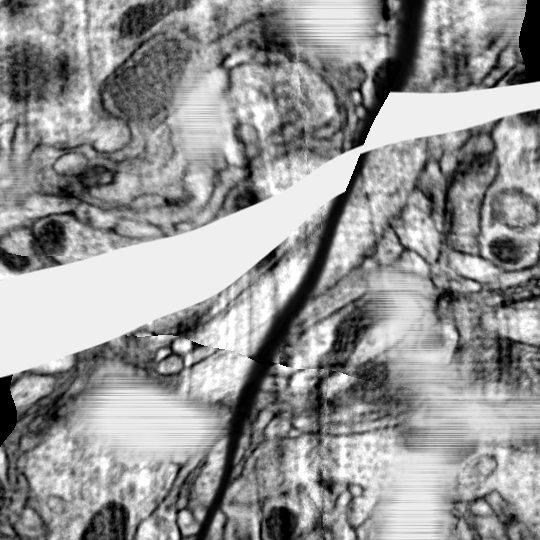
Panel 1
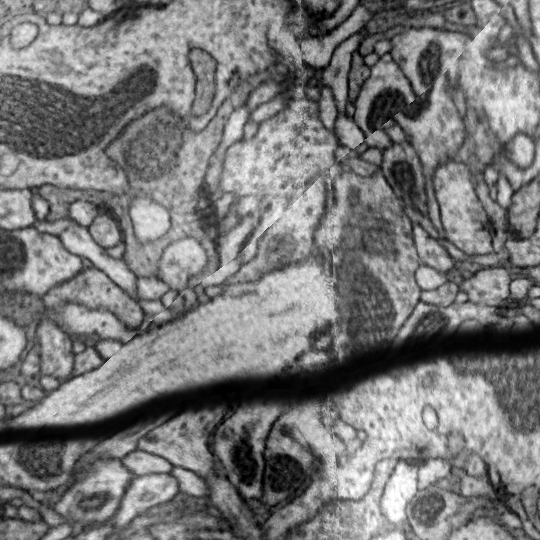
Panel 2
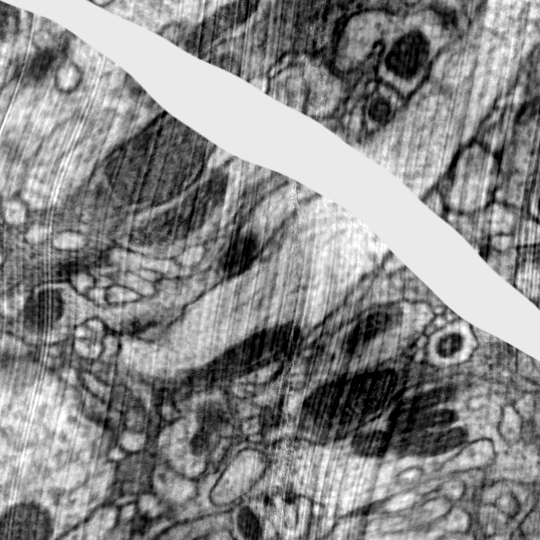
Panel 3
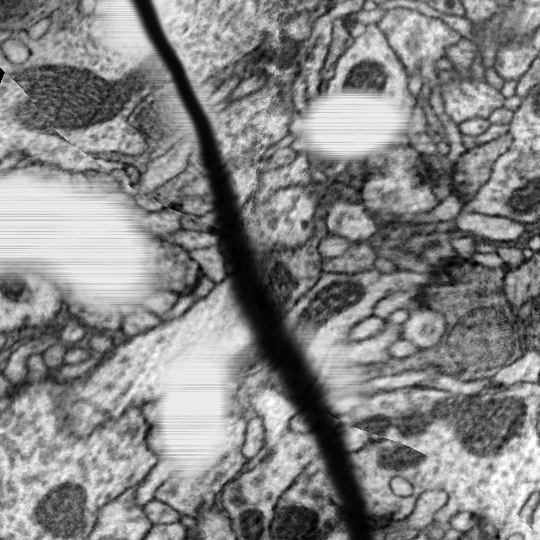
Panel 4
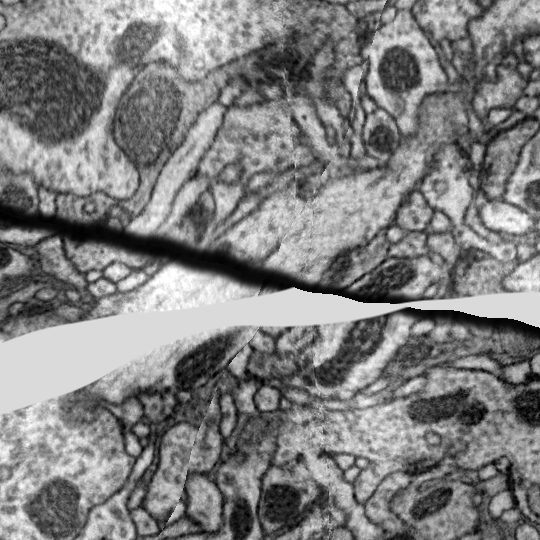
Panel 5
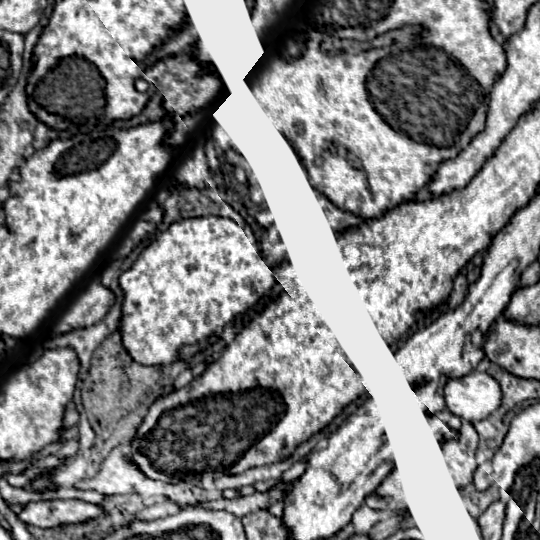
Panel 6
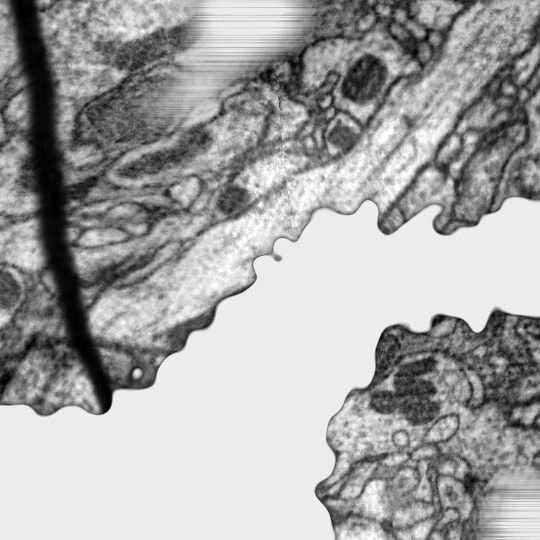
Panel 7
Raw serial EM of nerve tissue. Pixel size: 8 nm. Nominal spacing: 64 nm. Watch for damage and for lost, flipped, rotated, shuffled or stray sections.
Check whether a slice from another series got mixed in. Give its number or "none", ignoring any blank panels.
6

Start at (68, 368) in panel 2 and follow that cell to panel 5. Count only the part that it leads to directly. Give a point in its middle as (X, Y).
(54, 263)

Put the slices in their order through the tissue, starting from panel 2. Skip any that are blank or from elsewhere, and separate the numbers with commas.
2, 4, 5, 1, 7, 3

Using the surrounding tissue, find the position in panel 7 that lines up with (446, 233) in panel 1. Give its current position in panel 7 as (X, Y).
(454, 204)

